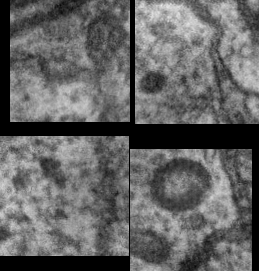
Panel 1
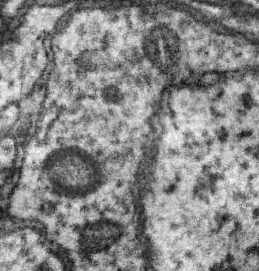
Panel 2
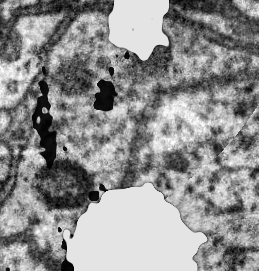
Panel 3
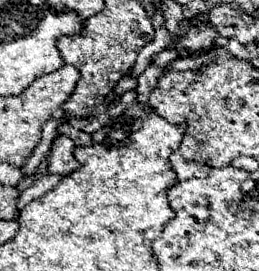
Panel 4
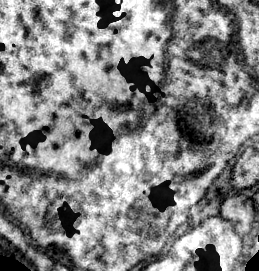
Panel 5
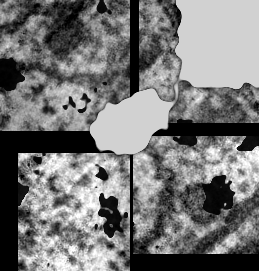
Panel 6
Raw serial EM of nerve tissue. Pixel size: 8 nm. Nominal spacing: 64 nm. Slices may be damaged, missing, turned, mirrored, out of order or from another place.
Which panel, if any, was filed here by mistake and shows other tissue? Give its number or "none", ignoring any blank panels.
4

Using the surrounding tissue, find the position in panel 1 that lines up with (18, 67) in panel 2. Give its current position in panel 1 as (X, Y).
(245, 55)

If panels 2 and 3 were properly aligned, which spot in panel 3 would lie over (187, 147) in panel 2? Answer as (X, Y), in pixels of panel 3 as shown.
(179, 158)

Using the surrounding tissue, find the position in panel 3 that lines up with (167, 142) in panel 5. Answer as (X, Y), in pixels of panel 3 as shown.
(85, 155)

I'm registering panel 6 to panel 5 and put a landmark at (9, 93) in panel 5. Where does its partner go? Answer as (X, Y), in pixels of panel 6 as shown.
(83, 263)

